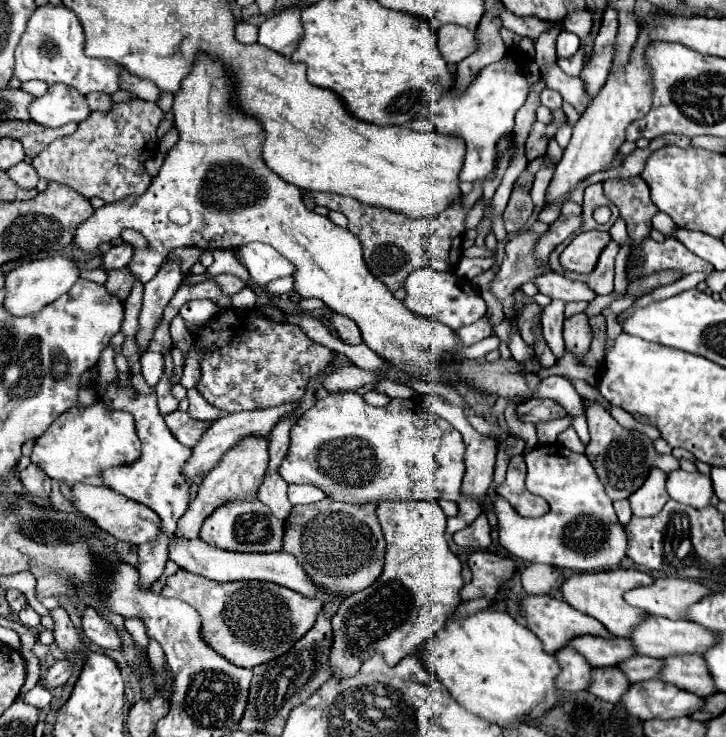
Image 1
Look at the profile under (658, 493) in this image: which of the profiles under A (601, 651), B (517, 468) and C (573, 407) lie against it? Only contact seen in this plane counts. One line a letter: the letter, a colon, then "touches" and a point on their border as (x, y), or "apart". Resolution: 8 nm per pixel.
A: apart
B: apart
C: apart

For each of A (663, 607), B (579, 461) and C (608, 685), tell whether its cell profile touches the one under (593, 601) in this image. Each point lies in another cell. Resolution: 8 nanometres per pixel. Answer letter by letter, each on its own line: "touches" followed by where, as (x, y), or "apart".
A: touches (632, 588)
B: touches (597, 571)
C: apart

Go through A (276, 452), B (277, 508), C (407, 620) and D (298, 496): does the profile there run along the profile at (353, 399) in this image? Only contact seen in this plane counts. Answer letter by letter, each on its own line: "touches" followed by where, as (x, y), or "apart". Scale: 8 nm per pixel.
A: touches (289, 441)
B: touches (282, 476)
C: touches (408, 499)
D: touches (310, 484)

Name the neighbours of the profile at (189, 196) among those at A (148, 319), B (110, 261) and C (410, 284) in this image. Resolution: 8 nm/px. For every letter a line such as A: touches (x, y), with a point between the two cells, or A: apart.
A: touches (156, 272)
B: touches (131, 257)
C: touches (424, 318)

